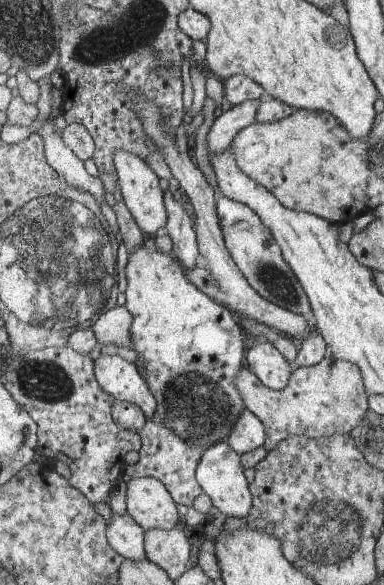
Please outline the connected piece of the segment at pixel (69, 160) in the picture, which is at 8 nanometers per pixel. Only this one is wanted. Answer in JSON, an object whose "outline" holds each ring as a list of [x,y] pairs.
{"outline":[[[52,78],[42,79],[38,82],[38,86],[41,90],[41,98],[37,105],[39,106],[40,115],[36,120],[36,123],[32,127],[32,131],[38,133],[44,138],[45,141],[45,150],[46,157],[49,161],[50,166],[70,184],[70,186],[74,186],[74,188],[78,188],[81,190],[86,190],[86,192],[90,192],[94,198],[96,198],[96,202],[98,202],[98,206],[100,203],[104,201],[104,184],[102,177],[94,178],[94,176],[90,176],[90,172],[86,170],[86,166],[84,166],[84,162],[80,160],[78,156],[74,152],[72,152],[72,148],[70,146],[66,146],[66,142],[64,142],[63,134],[60,134],[56,128],[54,128],[54,119],[55,117],[55,109],[52,108],[54,106],[54,82],[52,82]]]}

